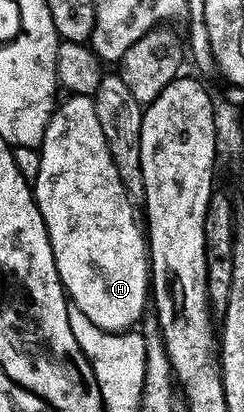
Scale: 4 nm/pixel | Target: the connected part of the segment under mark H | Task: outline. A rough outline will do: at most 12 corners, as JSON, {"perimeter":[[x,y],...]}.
{"perimeter":[[93,98],[54,109],[33,197],[68,301],[124,332],[147,238]]}

